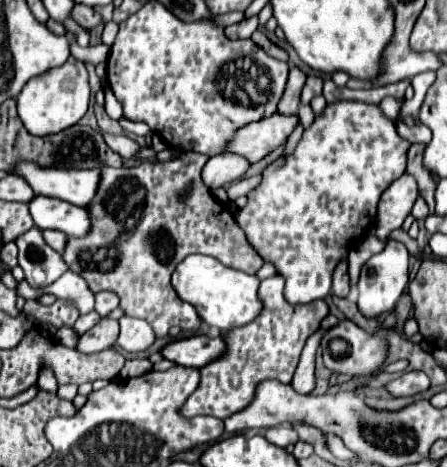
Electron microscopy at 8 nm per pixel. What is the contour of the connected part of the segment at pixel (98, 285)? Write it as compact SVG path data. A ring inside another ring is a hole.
M183 152L177 160L143 162L137 168L103 166L97 192L93 200L87 204L87 210L91 216L91 230L87 232L87 236L81 236L81 238L69 236L65 250L61 252L61 258L65 260L69 270L85 278L93 294L101 290L115 292L121 300L119 306L127 312L127 316L147 320L153 326L157 338L165 336L171 326L179 326L181 330L189 330L189 332L197 332L201 326L199 316L195 314L195 308L183 302L171 286L171 274L185 256L207 254L217 258L227 268L235 268L245 274L255 274L263 266L263 260L259 258L259 254L255 254L255 250L247 246L243 232L239 230L239 226L235 226L233 214L227 212L219 202L215 202L215 198L211 198L209 188L203 184L201 168L205 166L207 160L209 156L205 154ZM183 190L189 190L189 192L181 200L179 194Z

